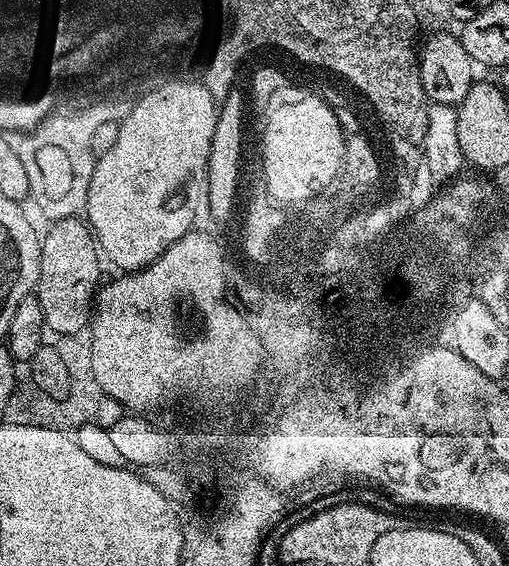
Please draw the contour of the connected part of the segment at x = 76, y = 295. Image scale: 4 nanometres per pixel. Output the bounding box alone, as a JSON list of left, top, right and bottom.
[34,216,102,336]

